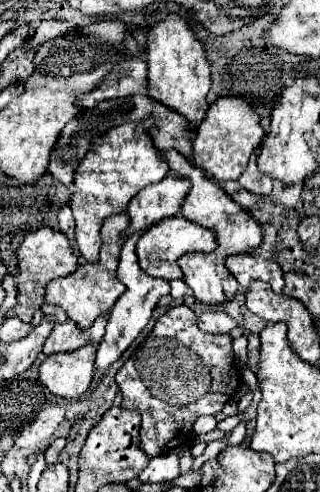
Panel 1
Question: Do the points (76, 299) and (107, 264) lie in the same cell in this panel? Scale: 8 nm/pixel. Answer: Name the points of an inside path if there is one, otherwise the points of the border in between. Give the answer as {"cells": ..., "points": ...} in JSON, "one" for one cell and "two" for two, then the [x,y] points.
{"cells":"one","points":[[92,280]]}

